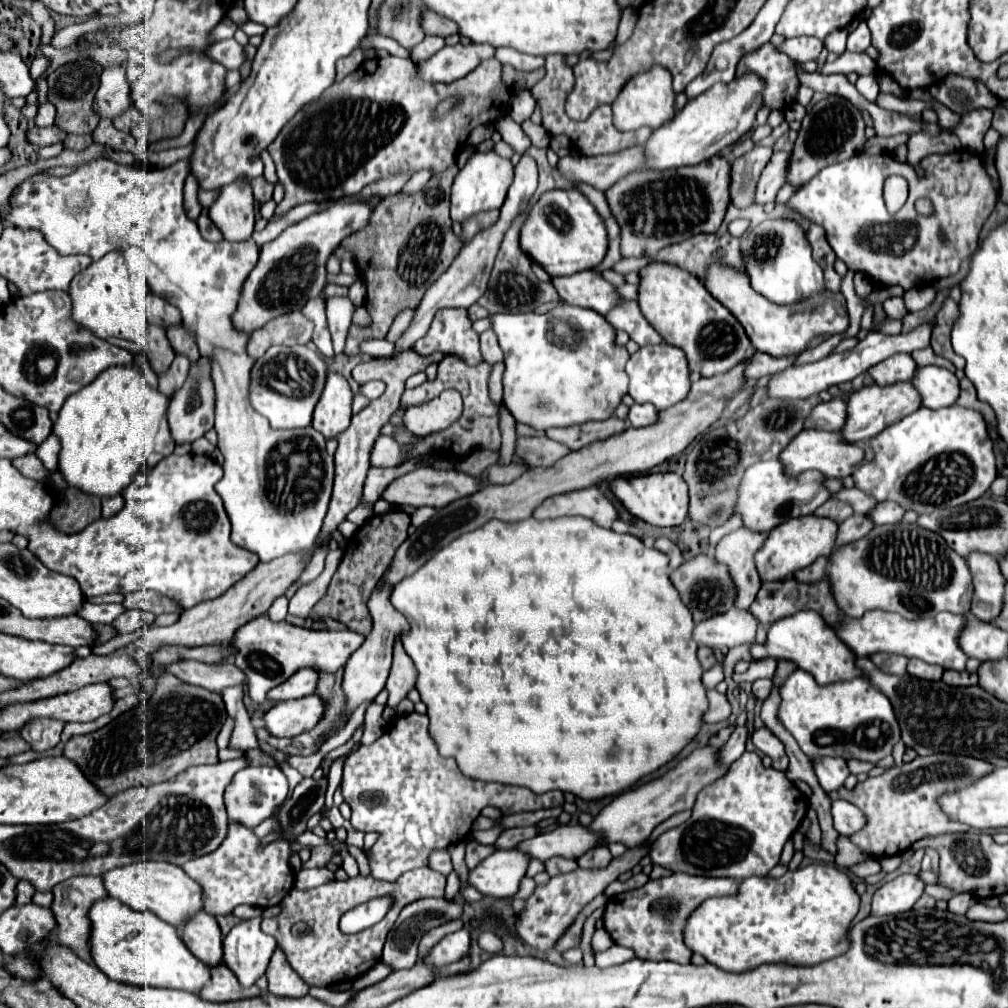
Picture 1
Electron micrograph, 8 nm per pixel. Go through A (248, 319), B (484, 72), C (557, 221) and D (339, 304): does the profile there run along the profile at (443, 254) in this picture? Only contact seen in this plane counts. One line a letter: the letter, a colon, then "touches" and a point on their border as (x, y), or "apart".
A: touches (361, 226)
B: touches (444, 169)
C: apart
D: touches (346, 337)

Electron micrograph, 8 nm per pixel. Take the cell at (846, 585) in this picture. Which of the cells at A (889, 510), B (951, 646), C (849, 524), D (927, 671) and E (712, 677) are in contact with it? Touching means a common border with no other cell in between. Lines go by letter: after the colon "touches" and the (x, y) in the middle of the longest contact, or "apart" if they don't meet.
A: touches (888, 523)
B: touches (904, 617)
C: touches (855, 541)
D: apart
E: apart

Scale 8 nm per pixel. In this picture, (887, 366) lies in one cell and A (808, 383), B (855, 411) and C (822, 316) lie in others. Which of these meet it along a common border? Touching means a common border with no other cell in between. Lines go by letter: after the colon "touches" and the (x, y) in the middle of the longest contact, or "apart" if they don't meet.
A: touches (888, 357)
B: touches (890, 384)
C: apart

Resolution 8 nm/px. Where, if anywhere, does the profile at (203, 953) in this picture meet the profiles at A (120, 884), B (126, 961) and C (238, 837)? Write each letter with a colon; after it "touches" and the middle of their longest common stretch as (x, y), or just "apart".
A: touches (190, 920)
B: touches (191, 950)
C: touches (209, 913)

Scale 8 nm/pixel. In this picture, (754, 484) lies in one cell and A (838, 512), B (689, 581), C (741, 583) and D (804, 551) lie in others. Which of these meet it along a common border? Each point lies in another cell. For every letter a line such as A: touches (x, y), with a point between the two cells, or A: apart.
A: touches (821, 504)
B: apart
C: touches (753, 531)
D: touches (789, 519)

